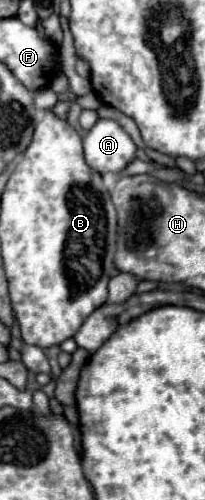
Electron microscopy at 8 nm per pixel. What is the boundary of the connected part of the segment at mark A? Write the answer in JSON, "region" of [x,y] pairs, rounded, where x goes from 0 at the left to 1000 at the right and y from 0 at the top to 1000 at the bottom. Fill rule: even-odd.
{"region":[[[478,240],[410,276],[420,324],[488,348],[585,348],[654,308],[663,288],[566,240]]]}

